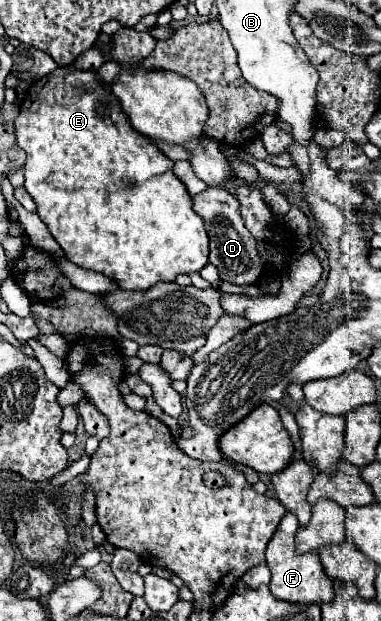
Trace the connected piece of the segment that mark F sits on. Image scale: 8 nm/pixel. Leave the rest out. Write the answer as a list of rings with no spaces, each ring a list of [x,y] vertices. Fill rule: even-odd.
[[[286,511],[282,517],[278,529],[274,531],[268,547],[266,547],[266,563],[272,571],[270,579],[270,591],[276,599],[282,601],[292,601],[292,603],[328,603],[334,599],[334,589],[332,589],[332,579],[324,573],[324,567],[320,563],[318,553],[306,553],[298,555],[294,549],[294,535],[298,529],[298,519],[294,513]]]

